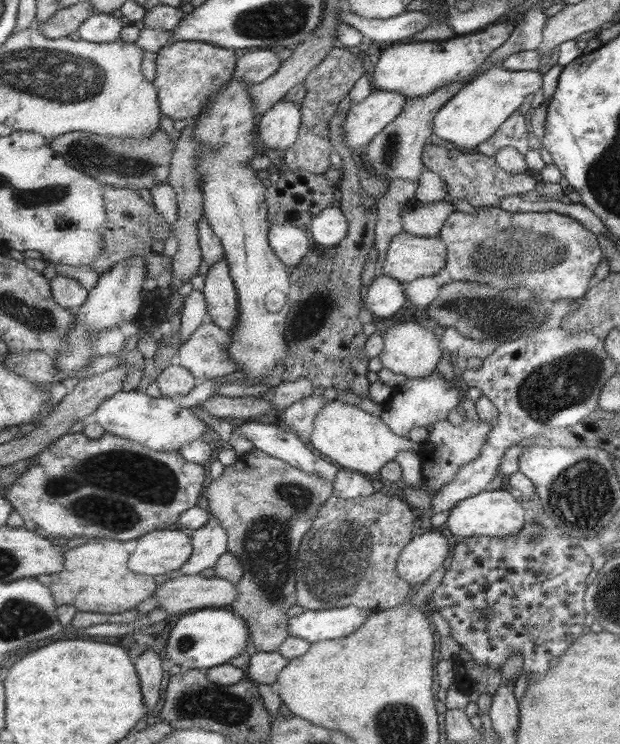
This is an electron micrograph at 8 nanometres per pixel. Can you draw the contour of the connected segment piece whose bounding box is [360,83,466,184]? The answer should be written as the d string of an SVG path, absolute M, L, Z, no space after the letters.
M466 83L449 85L435 91L428 97L408 99L400 116L396 117L388 126L372 138L372 141L360 152L365 156L368 165L372 165L380 178L392 182L392 179L412 179L420 184L422 175L422 152L428 137L434 132L434 117L438 111L448 103Z

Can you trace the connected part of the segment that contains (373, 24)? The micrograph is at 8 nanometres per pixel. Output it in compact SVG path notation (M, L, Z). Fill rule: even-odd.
M347 8L339 10L339 20L352 26L372 42L398 44L429 26L429 16L423 12L405 12L388 20L367 20L353 14Z

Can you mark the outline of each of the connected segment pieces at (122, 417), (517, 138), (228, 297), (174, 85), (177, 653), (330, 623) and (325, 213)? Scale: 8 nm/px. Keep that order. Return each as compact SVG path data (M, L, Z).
M120 391L100 403L92 420L104 428L105 432L141 443L158 452L178 451L194 440L204 440L210 430L205 422L192 410L182 407L178 398L152 397L140 391Z
M519 112L514 114L513 117L509 117L488 141L478 145L476 151L494 157L498 150L505 149L506 146L512 146L520 154L525 155L530 148L528 144L530 144L528 142L528 126L526 126L524 115Z
M225 258L210 266L205 276L203 293L210 322L232 332L238 320L238 294Z
M178 41L163 46L158 52L156 76L153 80L161 113L174 121L191 120L198 116L209 97L232 79L234 66L234 50L223 49L213 43Z
M200 609L184 615L173 627L165 646L166 656L183 670L213 669L214 666L224 665L228 658L234 658L244 651L248 642L248 630L244 620L234 616L234 612L220 609Z
M344 606L334 610L307 610L290 617L289 636L315 643L350 636L362 628L372 610L358 606Z
M339 206L322 210L311 221L311 238L315 242L327 246L337 246L340 240L346 238L349 230L348 219Z

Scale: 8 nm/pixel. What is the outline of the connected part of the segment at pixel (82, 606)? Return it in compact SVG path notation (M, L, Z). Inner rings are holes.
M93 537L81 546L64 551L64 569L38 580L50 586L56 606L70 604L82 612L120 614L134 609L158 589L154 578L129 570L128 552L122 541Z

